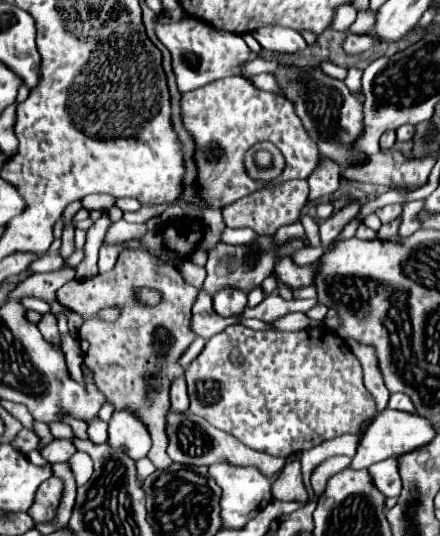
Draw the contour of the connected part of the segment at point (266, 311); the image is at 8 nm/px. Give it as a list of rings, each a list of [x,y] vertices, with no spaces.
[[[272,292],[270,296],[266,296],[260,302],[260,306],[256,306],[256,308],[248,306],[244,310],[242,318],[260,318],[260,320],[268,322],[268,320],[276,320],[276,318],[288,314],[288,312],[308,312],[310,308],[314,308],[316,305],[318,305],[317,298],[284,300],[280,294]]]

